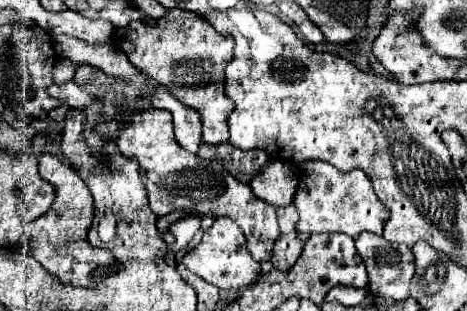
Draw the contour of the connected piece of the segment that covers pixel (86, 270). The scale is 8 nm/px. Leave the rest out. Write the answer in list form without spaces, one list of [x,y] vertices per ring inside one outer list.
[[[42,153],[38,159],[40,177],[54,187],[54,203],[50,209],[26,225],[26,249],[34,255],[34,259],[52,275],[58,275],[66,285],[86,285],[92,273],[98,267],[114,265],[114,255],[108,249],[96,249],[86,241],[86,231],[92,221],[92,195],[82,179],[70,169],[68,161],[62,161],[50,153]]]

